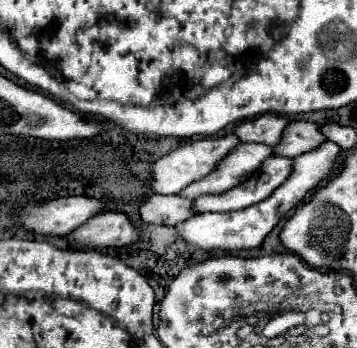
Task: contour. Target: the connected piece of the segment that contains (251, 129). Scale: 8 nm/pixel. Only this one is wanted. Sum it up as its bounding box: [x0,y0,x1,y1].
[234,114,288,146]

